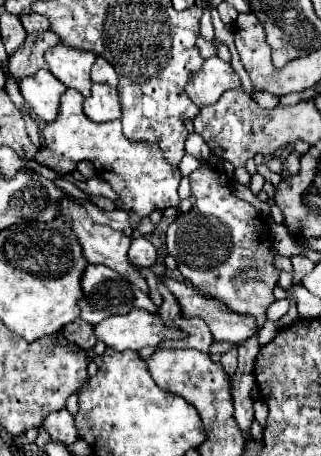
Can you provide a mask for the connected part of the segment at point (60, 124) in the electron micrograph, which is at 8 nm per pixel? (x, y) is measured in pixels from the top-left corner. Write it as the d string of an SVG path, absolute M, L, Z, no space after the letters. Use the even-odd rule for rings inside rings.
M66 89L66 93L60 99L60 111L58 119L52 123L46 123L42 129L44 135L44 147L36 153L36 163L50 167L58 175L72 173L78 165L78 161L88 159L92 161L98 175L104 175L104 179L110 183L114 193L118 195L116 209L122 209L130 215L132 229L138 227L138 223L148 217L156 207L176 207L180 203L178 197L178 185L180 185L180 171L172 169L172 165L166 163L162 157L162 151L156 145L142 145L134 141L126 141L122 135L120 121L108 121L108 123L94 123L90 121L82 111L84 97L76 89Z

